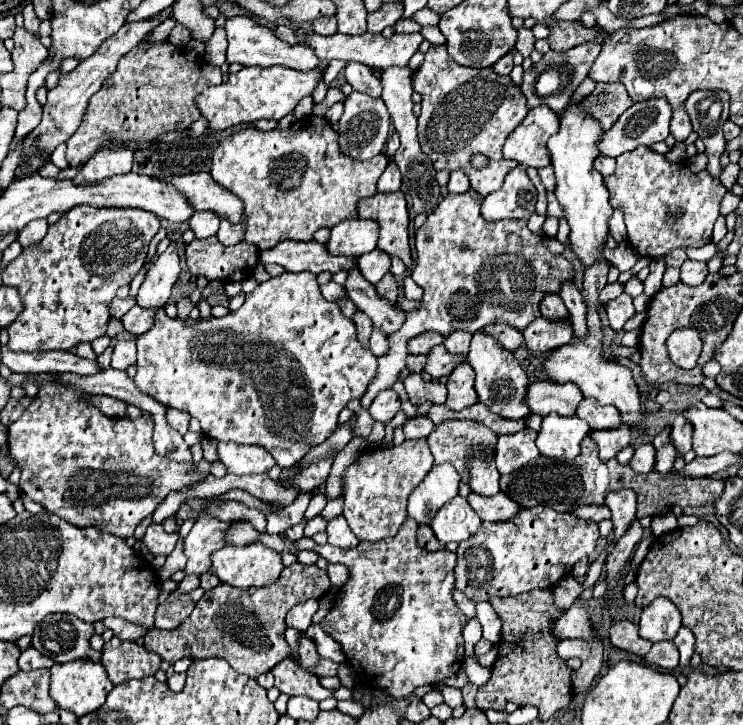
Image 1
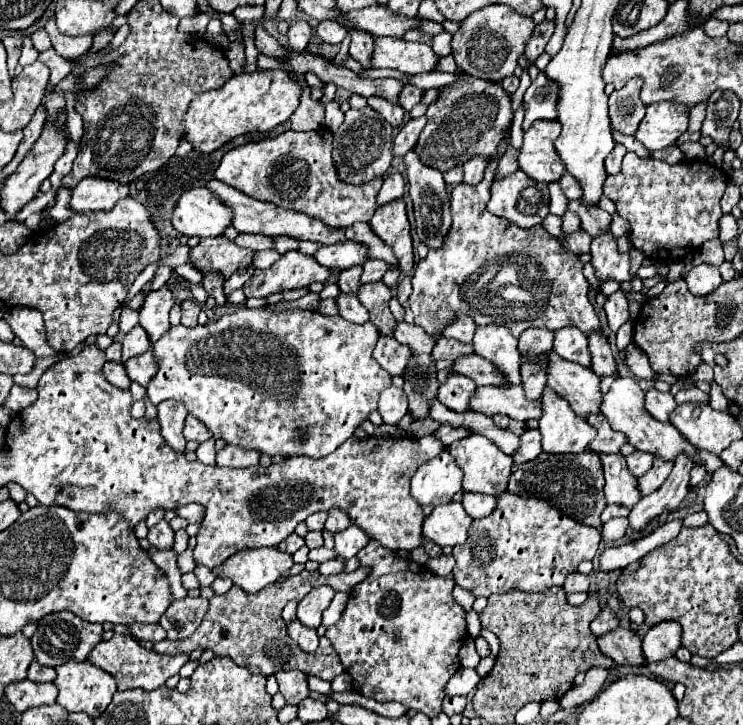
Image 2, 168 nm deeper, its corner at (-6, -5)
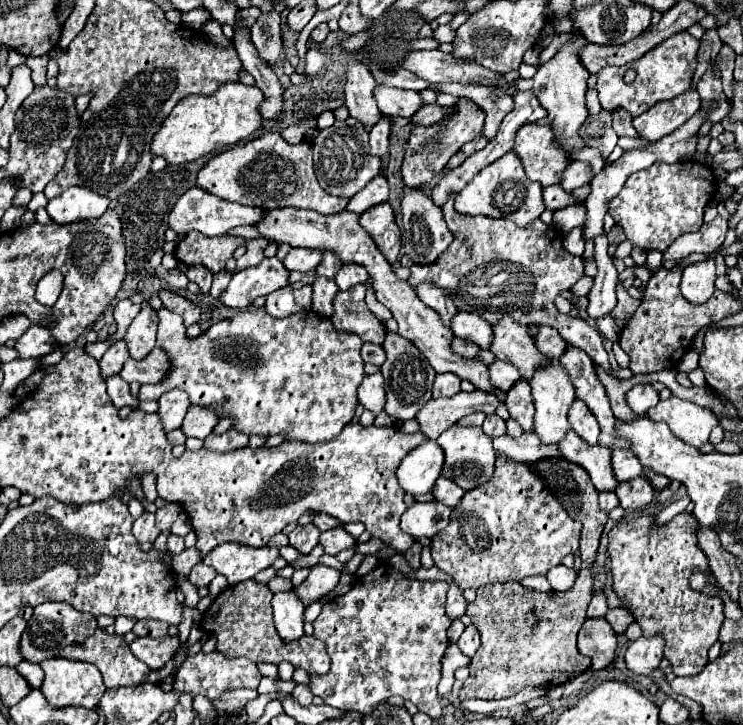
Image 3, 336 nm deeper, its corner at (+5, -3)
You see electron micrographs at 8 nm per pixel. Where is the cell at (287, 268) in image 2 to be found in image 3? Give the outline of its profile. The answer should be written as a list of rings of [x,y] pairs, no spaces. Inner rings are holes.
[[[276,257],[262,259],[256,267],[248,267],[238,271],[228,283],[226,291],[218,297],[218,301],[232,309],[244,309],[252,305],[252,301],[260,295],[270,295],[276,289],[288,285],[290,271],[284,271],[282,261]]]

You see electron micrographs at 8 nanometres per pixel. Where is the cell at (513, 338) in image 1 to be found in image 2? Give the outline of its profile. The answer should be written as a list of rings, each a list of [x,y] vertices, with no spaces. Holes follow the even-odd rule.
[[[525,329],[519,337],[517,349],[521,355],[547,353],[553,349],[553,333],[547,329]]]

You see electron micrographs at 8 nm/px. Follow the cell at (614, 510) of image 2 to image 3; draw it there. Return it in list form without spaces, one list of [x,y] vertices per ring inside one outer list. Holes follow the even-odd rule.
[[[604,491],[604,493],[600,493],[600,509],[604,509],[606,513],[610,511],[610,509],[614,509],[614,507],[618,507],[618,497],[616,497],[616,493],[612,491]]]

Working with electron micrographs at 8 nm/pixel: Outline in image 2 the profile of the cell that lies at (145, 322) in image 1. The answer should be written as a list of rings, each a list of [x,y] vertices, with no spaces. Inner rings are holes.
[[[135,325],[123,341],[123,361],[127,361],[129,357],[141,355],[145,351],[151,349],[151,339],[147,337],[147,331],[141,325]]]

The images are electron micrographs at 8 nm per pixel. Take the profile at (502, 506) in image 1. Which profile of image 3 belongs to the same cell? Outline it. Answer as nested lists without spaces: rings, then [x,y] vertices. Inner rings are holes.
[[[438,477],[434,483],[434,489],[432,489],[432,495],[436,501],[440,501],[448,507],[456,507],[456,503],[460,503],[460,499],[464,495],[464,489],[456,487],[456,483],[452,483],[444,477]]]

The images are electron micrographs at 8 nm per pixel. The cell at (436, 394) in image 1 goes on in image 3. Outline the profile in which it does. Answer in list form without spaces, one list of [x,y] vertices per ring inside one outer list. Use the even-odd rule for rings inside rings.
[[[524,433],[520,439],[512,439],[508,435],[494,439],[494,449],[498,453],[508,455],[510,459],[524,463],[538,463],[540,459],[562,459],[558,445],[546,445],[538,439],[536,433]]]

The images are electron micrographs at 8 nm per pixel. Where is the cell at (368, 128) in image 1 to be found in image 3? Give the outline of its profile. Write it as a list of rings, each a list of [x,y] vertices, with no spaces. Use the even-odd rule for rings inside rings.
[[[352,117],[346,121],[336,121],[332,127],[318,131],[312,149],[316,179],[320,187],[330,195],[350,199],[362,191],[376,175],[380,175],[382,163],[368,151],[368,131],[364,131],[364,127],[356,127],[356,123],[352,123]]]

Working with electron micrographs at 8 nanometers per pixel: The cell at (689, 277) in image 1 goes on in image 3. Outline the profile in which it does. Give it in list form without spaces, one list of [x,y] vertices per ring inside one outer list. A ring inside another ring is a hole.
[[[714,259],[708,261],[698,261],[692,263],[688,267],[684,267],[684,275],[682,275],[682,295],[690,301],[690,303],[706,303],[708,297],[712,297],[714,293],[714,281],[716,281],[716,269],[714,269]]]

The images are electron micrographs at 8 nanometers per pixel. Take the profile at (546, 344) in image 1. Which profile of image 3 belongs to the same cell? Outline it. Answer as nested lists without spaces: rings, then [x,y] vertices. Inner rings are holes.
[[[526,381],[516,383],[516,387],[512,387],[512,391],[508,391],[506,407],[510,411],[510,417],[520,423],[524,433],[534,431],[534,403],[532,403],[530,387]]]

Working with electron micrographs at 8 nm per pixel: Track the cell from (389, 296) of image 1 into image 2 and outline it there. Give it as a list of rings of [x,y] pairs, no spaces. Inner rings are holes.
[[[383,281],[367,283],[367,285],[361,285],[357,297],[367,307],[369,315],[371,315],[371,323],[379,329],[379,333],[393,335],[397,321],[393,319],[393,315],[389,311],[389,301],[393,297],[391,289]]]

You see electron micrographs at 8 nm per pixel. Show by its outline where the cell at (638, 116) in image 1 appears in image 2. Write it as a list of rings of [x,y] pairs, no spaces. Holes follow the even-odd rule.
[[[661,101],[647,105],[647,113],[635,131],[635,139],[649,151],[673,145],[687,131],[689,111],[681,103]]]

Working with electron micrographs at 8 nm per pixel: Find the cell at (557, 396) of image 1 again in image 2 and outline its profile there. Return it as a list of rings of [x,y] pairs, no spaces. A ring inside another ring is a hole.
[[[521,385],[517,387],[479,387],[475,393],[475,401],[471,401],[471,409],[485,415],[509,415],[511,419],[529,421],[539,419],[543,411],[541,399],[527,399]]]

